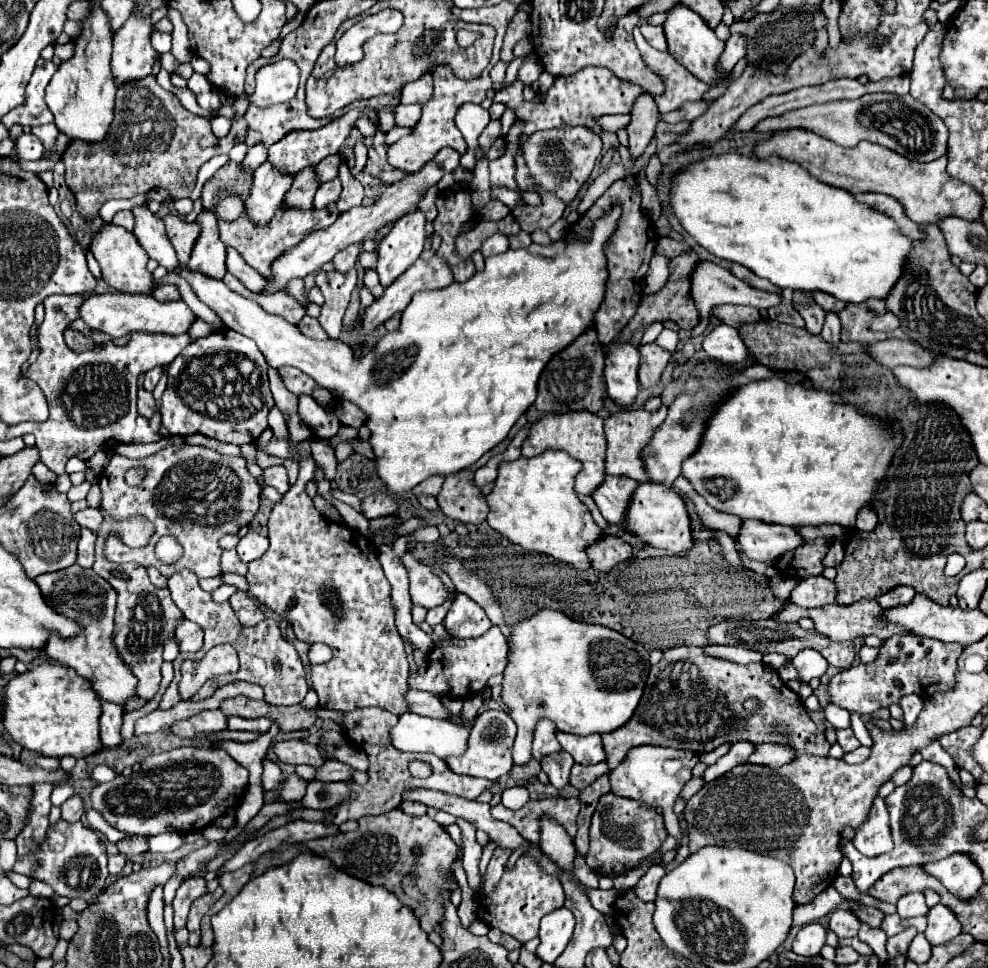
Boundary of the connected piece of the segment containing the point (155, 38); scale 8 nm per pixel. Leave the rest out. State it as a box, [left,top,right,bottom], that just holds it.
[151,29,171,53]

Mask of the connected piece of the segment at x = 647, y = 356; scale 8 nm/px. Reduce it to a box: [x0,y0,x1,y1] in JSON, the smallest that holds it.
[639,343,671,387]

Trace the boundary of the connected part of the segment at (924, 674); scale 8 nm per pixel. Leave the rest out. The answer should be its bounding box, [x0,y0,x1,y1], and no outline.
[829,635,963,715]

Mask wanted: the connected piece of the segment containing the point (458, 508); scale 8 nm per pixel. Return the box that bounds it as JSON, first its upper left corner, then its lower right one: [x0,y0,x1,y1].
[437,453,493,525]

